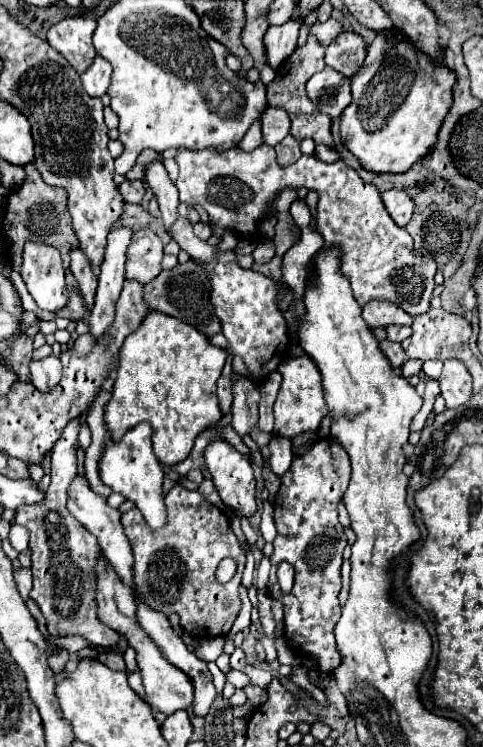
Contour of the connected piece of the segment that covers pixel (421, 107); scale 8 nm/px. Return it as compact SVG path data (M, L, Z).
M397 32L397 40L389 42L383 34L377 34L375 42L367 48L367 60L363 70L351 76L351 94L353 102L341 114L341 142L343 146L361 162L367 172L377 174L403 174L415 162L425 158L437 142L439 128L443 124L445 114L453 104L453 84L457 80L455 72L447 66L435 66L433 70L423 70L423 54L417 52L411 42Z

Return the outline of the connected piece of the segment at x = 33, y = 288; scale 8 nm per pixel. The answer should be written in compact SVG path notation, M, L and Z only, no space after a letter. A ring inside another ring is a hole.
M25 242L21 276L41 310L59 312L67 306L69 292L57 248L39 242Z

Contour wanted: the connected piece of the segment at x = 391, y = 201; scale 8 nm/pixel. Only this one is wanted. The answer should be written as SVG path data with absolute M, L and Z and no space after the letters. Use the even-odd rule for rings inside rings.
M387 190L381 194L381 200L385 204L385 210L389 212L389 216L395 220L395 224L405 226L411 220L413 214L413 200L409 198L407 192L403 190Z

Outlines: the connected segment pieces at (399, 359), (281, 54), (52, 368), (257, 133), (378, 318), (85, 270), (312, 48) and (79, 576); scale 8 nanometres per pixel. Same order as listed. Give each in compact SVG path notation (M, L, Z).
M383 340L381 342L381 350L385 352L385 356L391 360L391 366L395 372L401 370L403 362L405 362L405 350L401 348L399 342L391 342L391 340Z
M297 18L289 20L283 26L269 26L269 30L263 38L263 44L265 44L267 64L271 68L277 70L285 60L289 60L289 56L297 48L299 28L301 28L301 20L297 20Z
M55 356L31 362L31 382L33 386L47 394L55 388L55 384L61 380L61 362Z
M255 122L255 124L247 130L247 134L245 134L243 140L239 142L239 146L241 146L243 150L255 150L255 148L261 146L261 144L263 144L263 138L261 138L261 124Z
M371 300L363 306L363 316L371 328L379 326L411 326L413 316L409 316L405 310L399 310L399 306L387 302L387 300Z
M79 248L71 250L71 272L73 272L75 280L79 282L79 288L81 288L87 308L91 308L95 290L97 290L97 276L95 276L91 262L87 260L87 256L83 256L83 252Z
M329 18L327 22L317 22L311 26L309 30L309 38L307 42L297 48L295 56L285 62L285 68L277 74L277 78L267 86L267 98L269 98L269 104L271 106L279 106L283 110L289 112L291 116L291 136L297 138L299 142L305 140L305 138L313 138L315 144L325 144L325 146L333 146L333 138L331 138L331 118L323 116L315 106L313 102L307 98L307 92L305 92L305 84L307 80L315 74L315 72L321 72L325 66L323 66L323 54L327 50L327 46L331 44L333 38L337 38L339 34L343 32L343 24L335 18Z
M79 418L67 426L59 442L51 450L51 482L43 502L17 508L17 524L29 528L29 550L31 550L31 572L33 572L33 590L31 600L37 602L41 614L47 620L47 632L53 636L77 634L91 644L113 646L119 642L119 634L103 626L95 618L95 572L93 566L99 558L99 544L95 536L73 518L67 510L67 486L77 474L77 456L75 444L79 434Z

